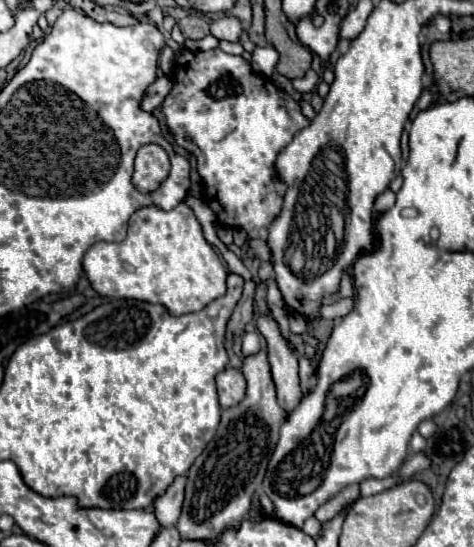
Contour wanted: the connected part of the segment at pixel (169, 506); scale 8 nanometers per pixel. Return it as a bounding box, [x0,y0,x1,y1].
[155,476,185,528]

